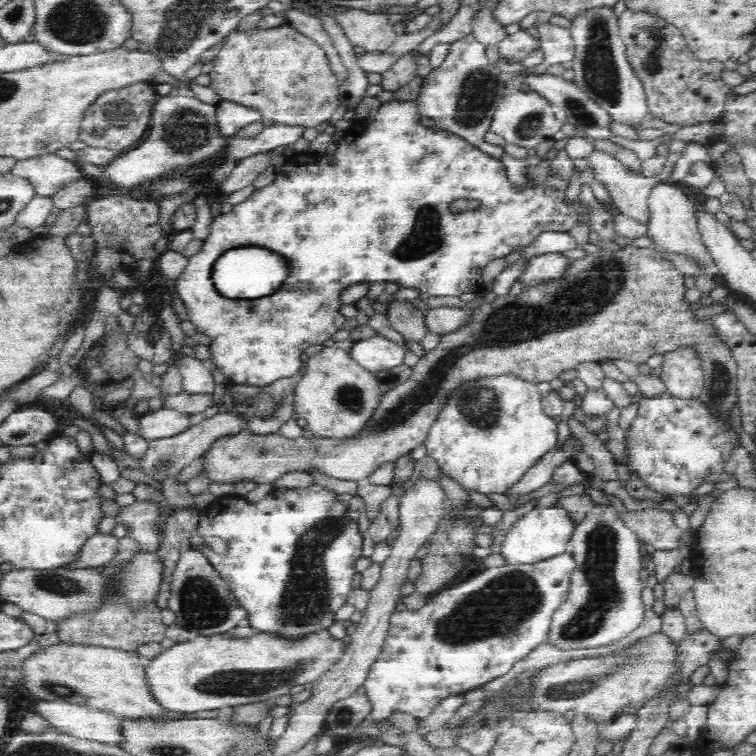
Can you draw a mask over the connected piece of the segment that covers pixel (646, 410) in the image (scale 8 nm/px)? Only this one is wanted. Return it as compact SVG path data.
M667 392L666 395L660 397L640 400L637 416L626 432L625 438L629 468L632 468L647 486L656 492L690 495L704 482L705 475L721 472L722 459L727 455L730 442L736 438L736 433L733 430L732 432L719 430L699 400L683 401L679 398L672 398Z

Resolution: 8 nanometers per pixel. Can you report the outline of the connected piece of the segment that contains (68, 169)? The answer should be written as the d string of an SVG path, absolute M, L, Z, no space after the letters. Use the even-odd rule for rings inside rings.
M42 154L17 161L12 170L2 175L23 178L30 183L35 194L52 196L67 184L84 178L75 162L55 154Z

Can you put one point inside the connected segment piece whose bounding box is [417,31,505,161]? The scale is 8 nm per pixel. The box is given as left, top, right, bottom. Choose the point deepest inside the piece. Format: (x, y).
(461, 96)

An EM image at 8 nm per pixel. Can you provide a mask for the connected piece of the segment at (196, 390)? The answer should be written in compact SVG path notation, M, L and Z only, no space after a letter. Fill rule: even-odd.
M182 358L175 362L182 373L183 390L190 394L213 394L215 391L214 377L210 366L196 358Z

